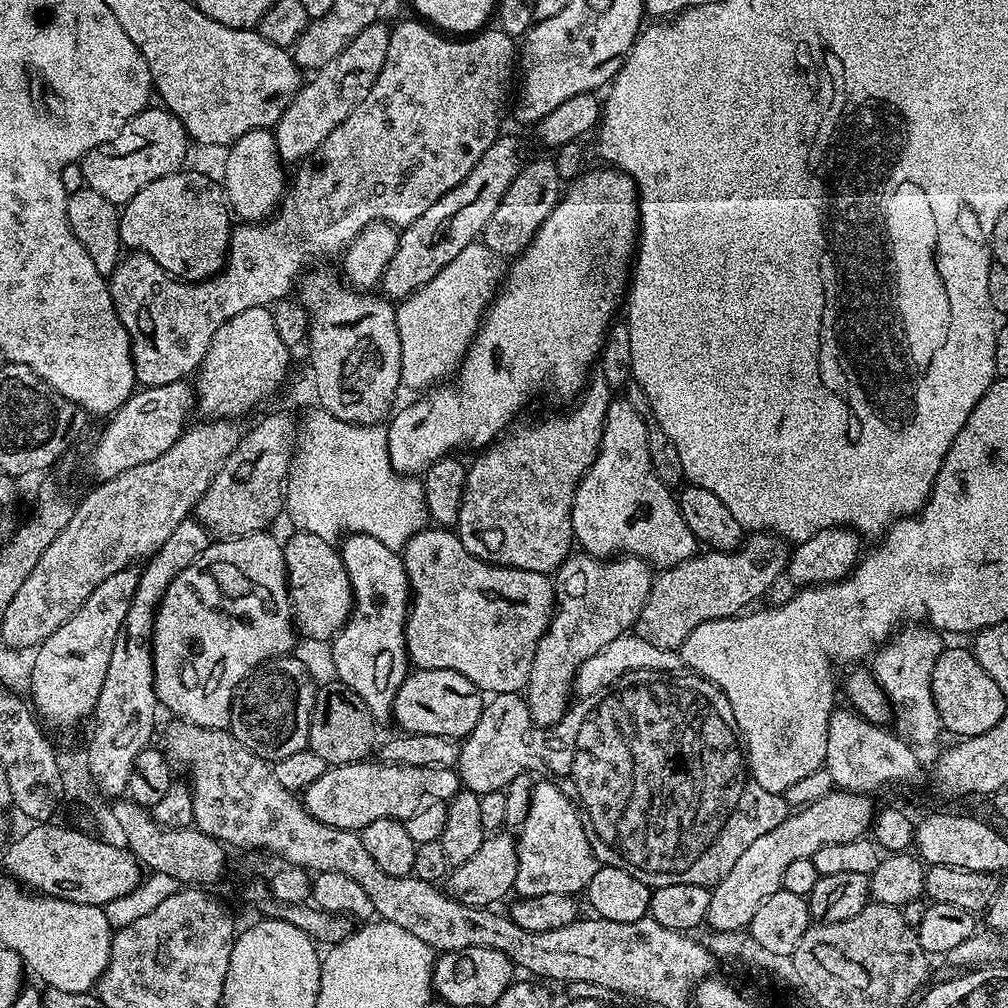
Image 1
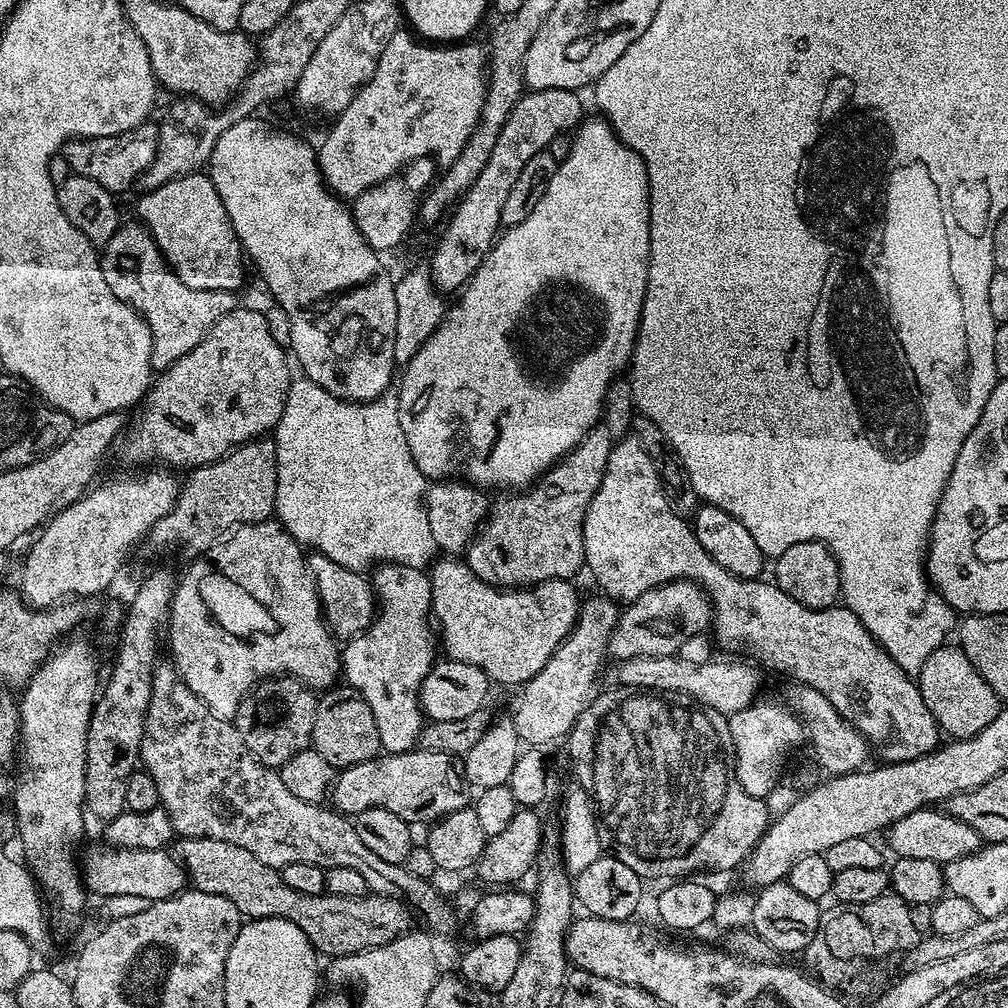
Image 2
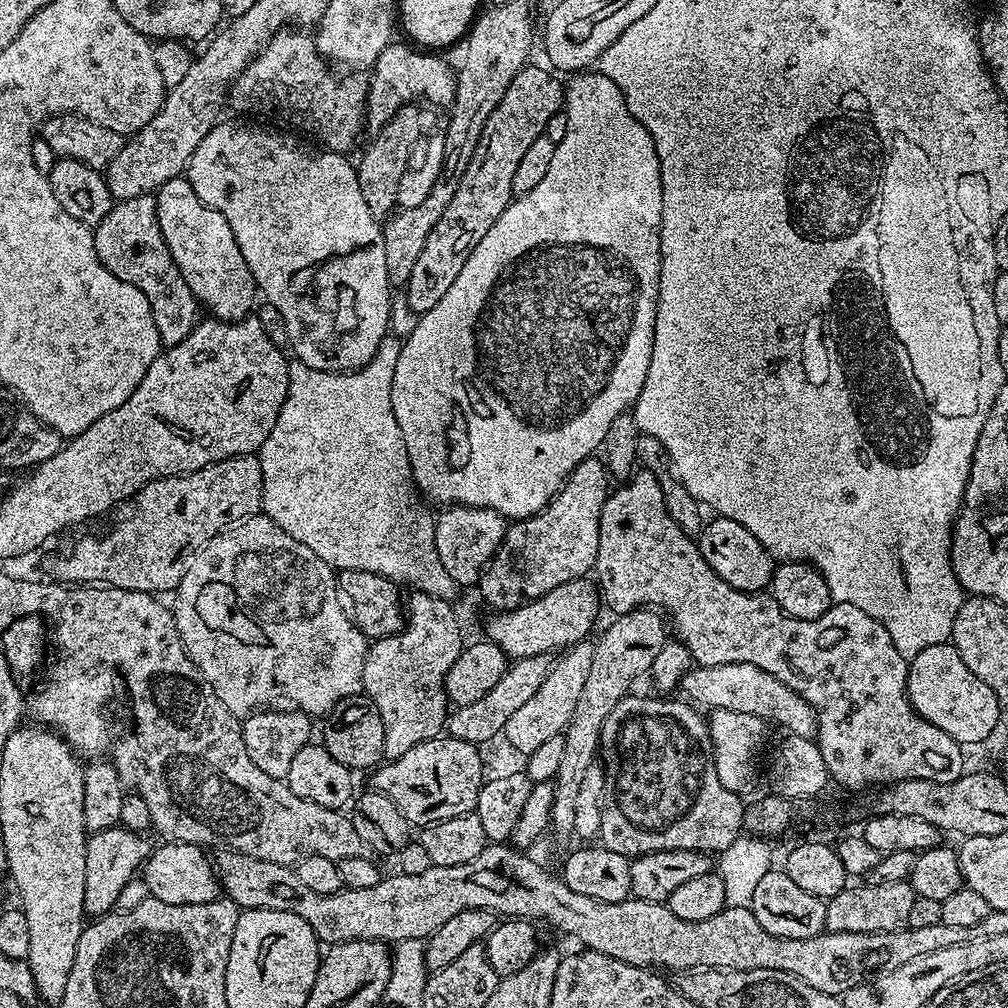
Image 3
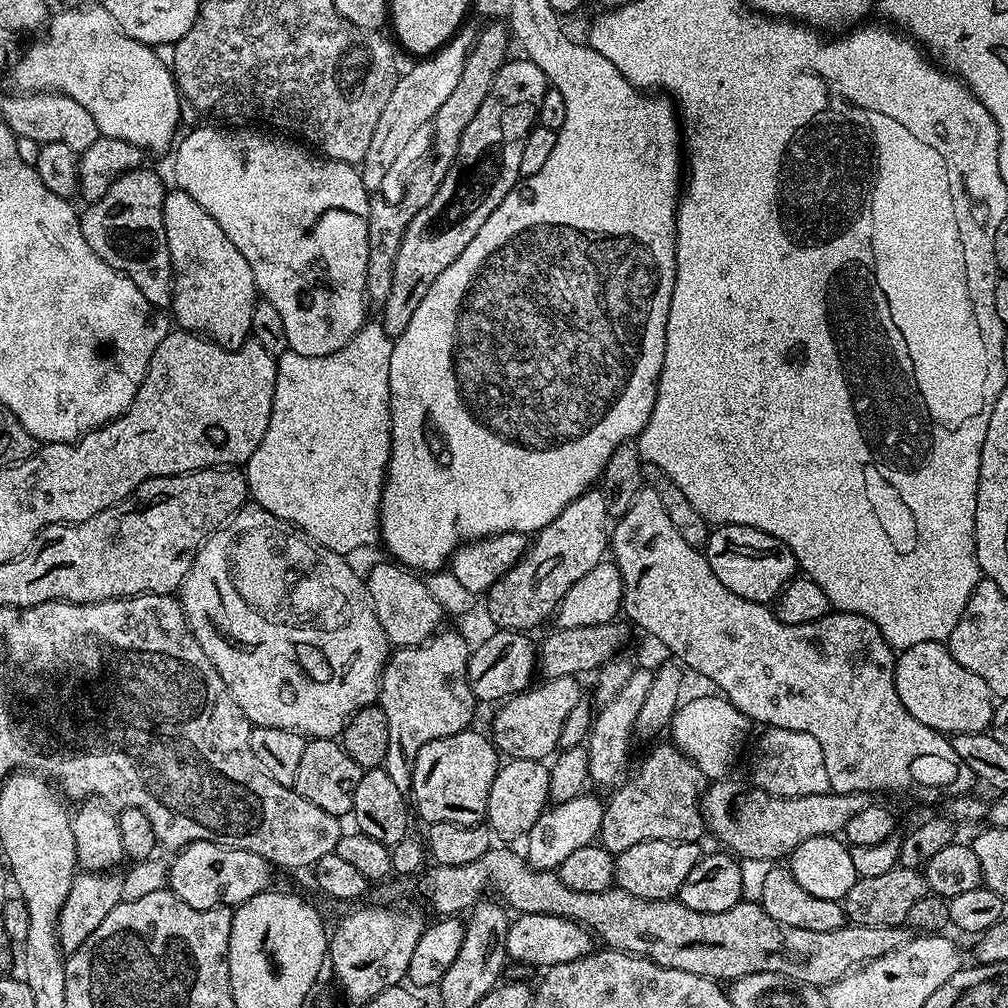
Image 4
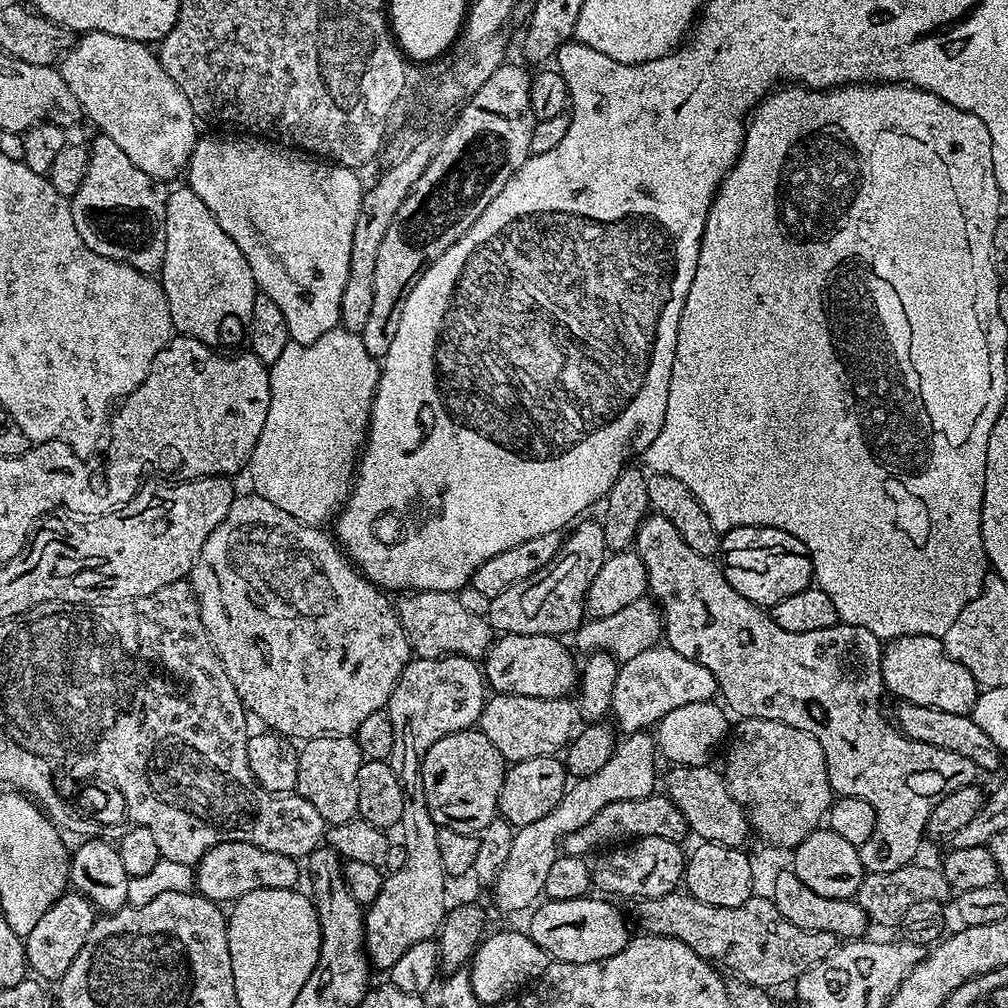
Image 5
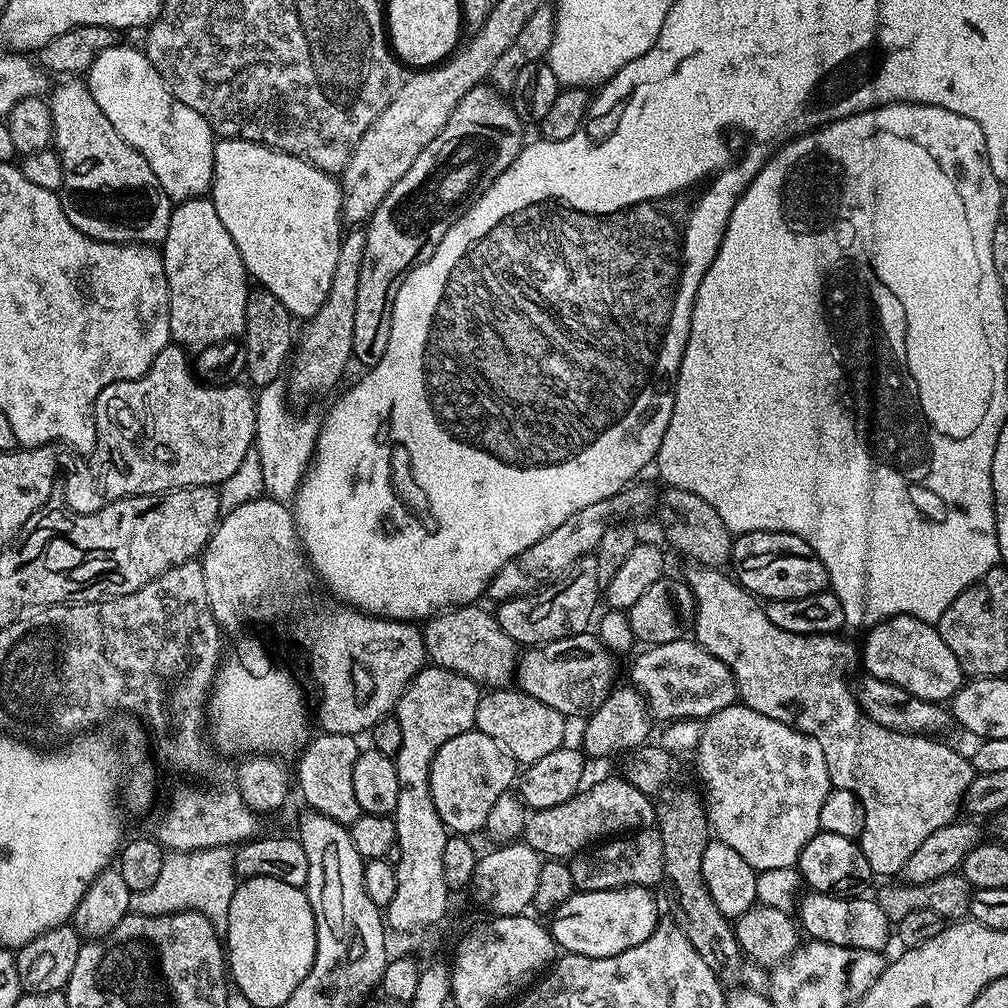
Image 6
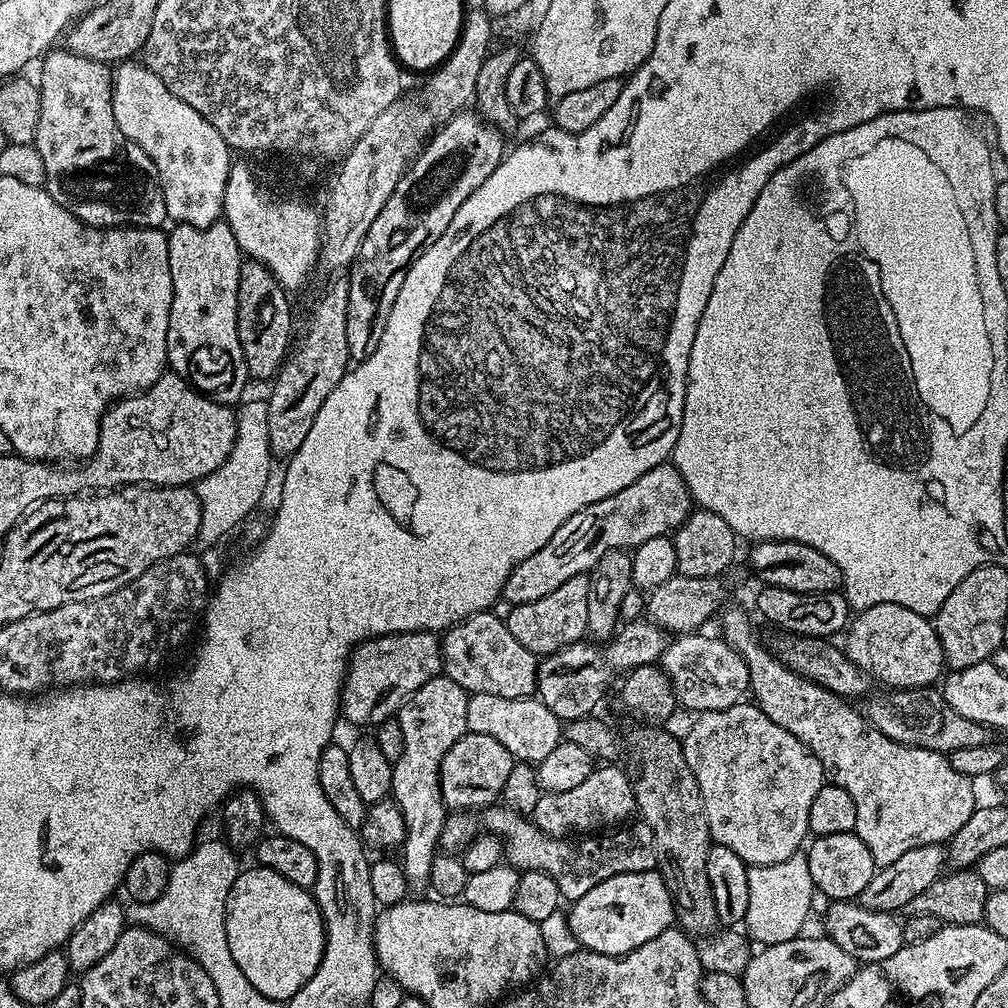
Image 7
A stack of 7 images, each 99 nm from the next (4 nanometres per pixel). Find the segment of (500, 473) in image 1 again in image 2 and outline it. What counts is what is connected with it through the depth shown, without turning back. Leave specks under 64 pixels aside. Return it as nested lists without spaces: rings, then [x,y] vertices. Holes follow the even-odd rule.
[[[603,422],[597,423],[596,427],[591,428],[580,442],[560,457],[539,480],[535,481],[531,486],[525,487],[523,490],[517,491],[515,494],[500,494],[497,500],[491,501],[488,514],[484,518],[484,523],[480,525],[475,536],[472,537],[471,544],[466,549],[466,563],[470,566],[470,570],[474,570],[474,574],[478,574],[478,578],[482,578],[487,584],[492,584],[495,588],[505,590],[528,590],[533,584],[541,584],[547,580],[567,580],[573,579],[579,568],[585,567],[584,562],[584,519],[586,518],[586,510],[590,506],[590,498],[594,498],[594,494],[598,490],[598,486],[602,482],[602,474],[606,470],[606,462],[610,458],[610,450],[614,443],[612,431],[605,426]]]

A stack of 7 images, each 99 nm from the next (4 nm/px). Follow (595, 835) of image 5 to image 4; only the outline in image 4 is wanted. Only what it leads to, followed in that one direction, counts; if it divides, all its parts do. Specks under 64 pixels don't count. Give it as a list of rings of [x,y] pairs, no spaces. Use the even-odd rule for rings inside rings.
[[[665,742],[660,744],[652,752],[648,765],[640,772],[640,777],[629,788],[617,787],[612,797],[607,798],[602,814],[599,843],[606,851],[618,853],[622,850],[630,850],[630,846],[638,846],[638,842],[650,842],[651,840],[665,840],[666,842],[678,842],[690,844],[699,841],[700,835],[705,835],[706,825],[704,813],[700,811],[700,802],[704,795],[706,781],[704,775],[694,766],[690,758],[686,758],[676,748],[675,744]]]

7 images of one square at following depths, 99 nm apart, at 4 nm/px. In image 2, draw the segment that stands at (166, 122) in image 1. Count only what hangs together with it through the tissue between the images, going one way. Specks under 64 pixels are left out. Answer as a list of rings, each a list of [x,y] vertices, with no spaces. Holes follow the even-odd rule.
[[[145,122],[136,129],[135,132],[123,132],[117,136],[85,136],[68,141],[62,149],[66,161],[68,161],[71,171],[82,178],[94,178],[98,186],[102,186],[110,193],[121,194],[127,190],[131,184],[135,185],[140,176],[154,162],[158,147],[158,132],[155,127],[151,128],[151,123]]]

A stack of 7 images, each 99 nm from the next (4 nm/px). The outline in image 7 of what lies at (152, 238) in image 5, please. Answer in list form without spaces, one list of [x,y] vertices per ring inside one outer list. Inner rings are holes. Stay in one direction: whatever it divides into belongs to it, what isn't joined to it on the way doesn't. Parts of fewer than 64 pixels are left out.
[[[67,50],[56,51],[49,51],[43,57],[38,79],[42,115],[38,118],[35,146],[38,154],[42,154],[42,164],[46,166],[48,193],[90,227],[163,229],[169,217],[166,198],[163,197],[159,182],[159,171],[146,150],[142,150],[142,146],[133,140],[128,140],[126,134],[118,130],[118,122],[114,122],[113,69],[102,62],[94,62],[94,58],[82,58]]]

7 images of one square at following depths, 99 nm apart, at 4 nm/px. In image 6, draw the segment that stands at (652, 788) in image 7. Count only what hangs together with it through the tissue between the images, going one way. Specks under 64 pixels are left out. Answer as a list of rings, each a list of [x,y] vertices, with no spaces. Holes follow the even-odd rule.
[[[676,792],[673,796],[665,795],[664,801],[656,804],[656,824],[662,838],[662,854],[664,855],[664,880],[668,884],[668,900],[672,903],[671,919],[690,938],[690,946],[702,954],[702,962],[710,967],[728,988],[737,987],[743,981],[744,960],[740,951],[740,943],[736,941],[736,933],[729,917],[714,906],[714,898],[710,898],[710,890],[706,890],[706,882],[702,878],[702,854],[710,839],[710,825],[705,807],[692,792]]]

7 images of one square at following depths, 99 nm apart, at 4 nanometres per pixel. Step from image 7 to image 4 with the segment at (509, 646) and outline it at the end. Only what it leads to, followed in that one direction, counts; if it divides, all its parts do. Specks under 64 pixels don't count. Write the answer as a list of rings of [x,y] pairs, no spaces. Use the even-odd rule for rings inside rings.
[[[395,562],[387,563],[376,564],[369,570],[368,580],[366,576],[366,599],[371,604],[389,645],[413,648],[425,644],[431,636],[441,631],[440,619],[445,619],[446,613],[438,602],[434,602],[427,583],[415,571]]]

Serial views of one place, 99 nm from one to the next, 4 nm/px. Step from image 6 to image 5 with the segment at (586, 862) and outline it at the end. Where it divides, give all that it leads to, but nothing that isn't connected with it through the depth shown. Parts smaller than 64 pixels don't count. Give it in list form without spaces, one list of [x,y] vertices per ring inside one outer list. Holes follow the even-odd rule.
[[[641,836],[625,843],[623,846],[613,847],[605,856],[600,856],[591,865],[593,889],[607,894],[609,897],[632,896],[641,900],[662,898],[666,894],[677,891],[684,878],[686,852],[674,840],[658,838],[657,836]]]

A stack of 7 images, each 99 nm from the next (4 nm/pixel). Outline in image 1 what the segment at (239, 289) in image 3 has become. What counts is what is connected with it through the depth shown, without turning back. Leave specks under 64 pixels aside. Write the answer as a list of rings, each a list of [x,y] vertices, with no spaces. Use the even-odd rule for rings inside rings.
[[[177,170],[166,174],[162,178],[154,178],[154,182],[150,182],[150,186],[142,186],[142,190],[138,190],[138,194],[134,194],[134,198],[130,198],[130,202],[120,208],[120,242],[125,249],[133,252],[144,252],[150,258],[154,258],[154,262],[158,262],[158,266],[162,266],[162,270],[166,270],[168,275],[175,276],[177,280],[185,282],[208,282],[215,277],[217,272],[223,269],[224,262],[228,259],[228,243],[232,237],[234,220],[230,215],[226,193],[217,181],[215,184],[204,172],[184,171]]]

